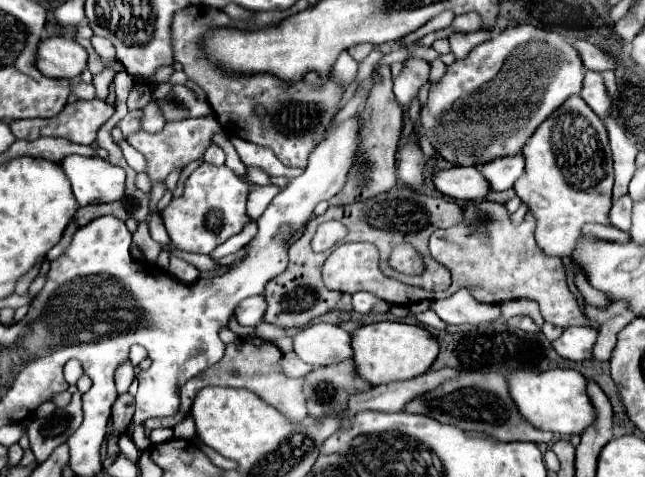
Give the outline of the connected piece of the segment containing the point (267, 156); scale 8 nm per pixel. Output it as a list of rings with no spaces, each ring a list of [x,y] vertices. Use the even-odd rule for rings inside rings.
[[[232,137],[230,141],[234,141],[234,147],[236,151],[240,153],[242,157],[242,163],[246,167],[258,167],[262,169],[264,173],[268,173],[270,177],[278,177],[278,175],[284,175],[288,179],[292,177],[298,177],[304,173],[304,169],[290,169],[290,167],[284,167],[278,157],[272,153],[270,147],[262,147],[262,145],[254,145],[250,141],[242,141],[240,137]]]

